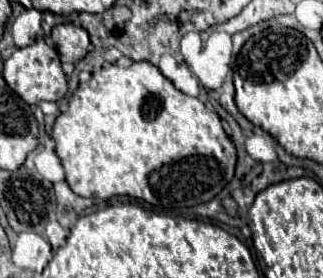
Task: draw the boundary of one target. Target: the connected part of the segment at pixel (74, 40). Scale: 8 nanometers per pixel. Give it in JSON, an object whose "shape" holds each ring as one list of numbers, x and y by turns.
{"shape":[[61,23,55,25,51,31,51,39,55,43,55,49,59,53,59,59,63,63,77,63,89,53,89,35,83,27,77,27,73,23]]}

